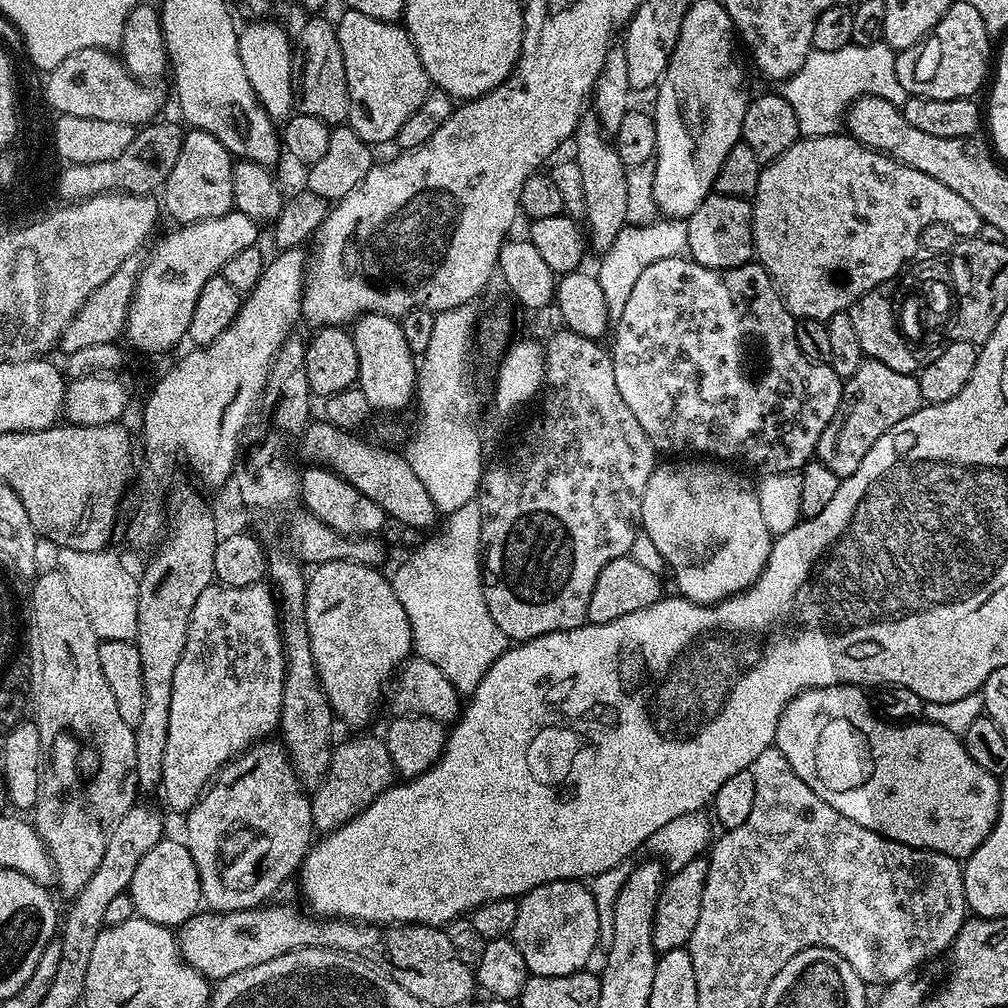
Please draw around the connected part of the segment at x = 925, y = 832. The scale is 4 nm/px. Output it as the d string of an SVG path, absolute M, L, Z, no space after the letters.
M855 684L808 688L802 694L795 696L786 706L786 710L782 710L782 714L778 718L774 746L786 758L786 762L790 762L794 774L798 774L798 778L802 778L802 782L806 782L806 786L810 786L810 790L814 790L818 794L818 798L822 798L822 802L830 802L830 806L834 806L834 810L838 810L838 814L846 814L846 818L858 822L858 826L866 826L866 830L874 830L885 836L887 840L897 840L906 846L930 848L934 852L941 852L957 858L972 856L974 850L978 850L978 846L982 846L982 842L990 834L990 830L1000 813L999 779L991 776L986 770L982 770L982 766L978 766L978 762L974 762L970 758L970 754L966 754L964 741L961 737L950 734L950 730L942 730L942 726L937 724L904 722L897 726L879 715L876 717L872 713L871 706L868 705L868 696L864 692L867 691Z

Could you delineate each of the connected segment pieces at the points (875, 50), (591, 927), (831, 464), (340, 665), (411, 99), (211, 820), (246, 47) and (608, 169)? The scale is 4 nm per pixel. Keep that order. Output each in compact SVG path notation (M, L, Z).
M883 42L874 46L850 43L842 50L812 51L796 73L783 81L782 95L794 106L801 137L837 135L853 102L864 96L877 96L897 106L904 105L909 97L902 82L898 82L896 52Z
M555 880L530 890L519 897L510 938L522 950L522 958L526 958L526 966L533 976L565 976L585 971L589 967L588 959L598 952L600 942L598 906L594 906L591 887L579 880Z
M865 358L862 366L858 366L843 385L838 410L834 418L830 418L826 430L822 430L815 454L818 463L834 470L834 474L841 478L854 474L854 470L862 466L862 458L866 458L870 446L874 446L890 426L898 426L902 418L910 418L910 414L922 406L919 379L913 374L898 374L898 370L890 370L890 366L882 366L877 360Z
M335 560L325 564L315 565L307 577L306 590L306 630L310 630L310 650L314 650L314 666L318 670L318 678L322 682L322 690L326 694L328 704L337 717L340 716L349 724L352 730L364 730L368 723L376 716L376 703L380 700L380 691L399 673L405 660L413 655L412 631L410 618L406 618L406 610L402 610L402 602L398 602L398 594L394 594L392 581L387 575L380 573L381 569L366 564L353 564L350 560Z
M351 10L341 11L340 20L335 21L338 46L342 46L342 62L346 62L346 86L350 94L350 114L347 127L358 134L369 146L395 141L398 130L402 130L402 122L422 106L426 94L430 91L430 81L422 62L418 58L418 50L408 37L408 29L391 20L370 18L370 14L362 14Z
M268 738L257 742L244 752L232 757L211 784L204 789L204 795L183 817L184 834L182 840L188 845L196 863L198 878L201 880L203 903L213 912L237 912L247 908L259 908L288 879L297 875L298 869L314 843L312 826L312 801L306 795L288 761L283 743Z
M272 18L245 23L239 29L239 33L238 54L242 58L246 78L250 78L250 86L254 86L254 94L266 110L266 114L271 116L273 121L283 121L294 108L292 98L293 41L285 32L285 25L280 22L275 24Z
M585 114L576 124L574 133L574 145L576 153L574 159L578 171L582 173L582 194L586 202L584 220L586 221L586 240L596 254L603 254L614 246L614 238L628 224L626 218L626 178L628 169L618 158L616 145L600 127L595 115Z

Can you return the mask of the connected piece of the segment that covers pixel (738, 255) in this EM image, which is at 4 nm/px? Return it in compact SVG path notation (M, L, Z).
M713 194L707 196L694 210L694 214L687 217L688 222L688 251L691 259L698 261L707 268L737 268L749 263L753 259L752 247L752 200L742 196L722 196Z

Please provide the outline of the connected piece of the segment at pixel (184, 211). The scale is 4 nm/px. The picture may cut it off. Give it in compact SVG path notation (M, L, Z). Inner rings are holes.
M197 128L185 131L182 148L170 176L166 178L162 195L162 208L176 219L177 225L193 224L203 220L217 220L222 214L233 211L234 182L232 181L232 153L214 138Z

